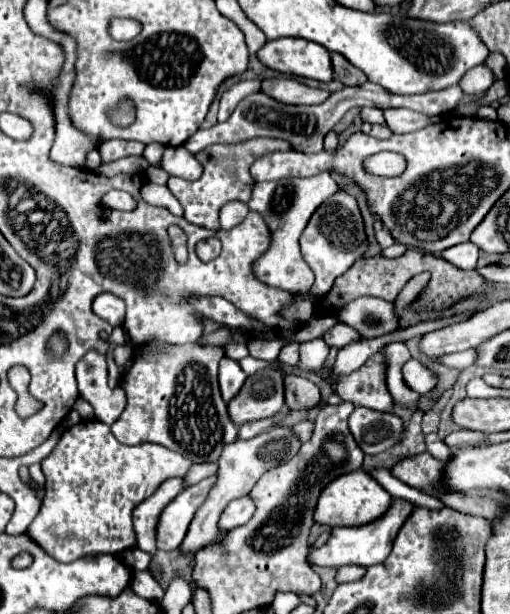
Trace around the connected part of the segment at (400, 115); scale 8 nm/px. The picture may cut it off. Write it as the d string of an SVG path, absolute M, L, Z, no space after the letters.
M385 109L383 117L393 133L411 133L429 125L429 117L409 109Z

